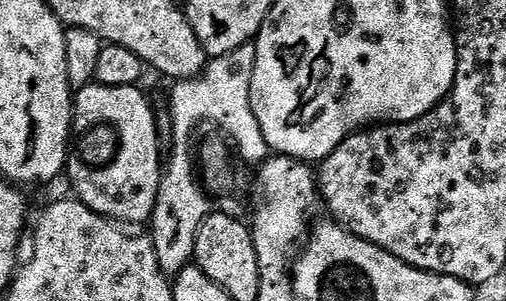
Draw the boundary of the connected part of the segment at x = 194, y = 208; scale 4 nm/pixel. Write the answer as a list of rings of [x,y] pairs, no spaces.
[[[249,43],[241,46],[236,52],[230,52],[228,56],[208,59],[201,75],[194,76],[192,80],[178,81],[172,87],[175,88],[171,92],[171,128],[175,131],[175,153],[162,169],[157,202],[149,221],[149,235],[155,243],[157,262],[168,277],[178,276],[181,269],[194,261],[197,230],[209,215],[209,196],[197,175],[197,164],[193,159],[192,149],[191,152],[187,149],[191,131],[202,120],[212,120],[217,127],[228,132],[226,135],[230,143],[237,152],[239,147],[240,154],[252,166],[262,164],[269,155],[265,134],[261,134],[261,126],[251,105],[251,75],[254,69],[255,45]]]

